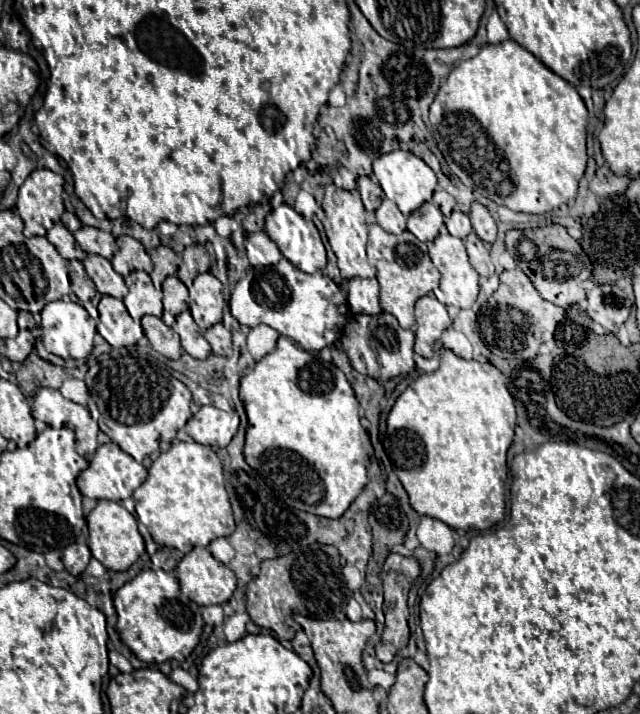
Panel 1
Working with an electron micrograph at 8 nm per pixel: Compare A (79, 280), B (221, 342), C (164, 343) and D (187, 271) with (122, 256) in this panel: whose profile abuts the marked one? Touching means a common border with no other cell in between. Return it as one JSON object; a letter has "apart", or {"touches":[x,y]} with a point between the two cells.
{"A":"apart","B":"apart","C":"apart","D":"apart"}

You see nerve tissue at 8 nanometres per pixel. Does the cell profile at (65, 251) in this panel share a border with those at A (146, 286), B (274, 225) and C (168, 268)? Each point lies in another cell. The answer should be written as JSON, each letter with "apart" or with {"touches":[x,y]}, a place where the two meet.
{"A":"apart","B":"apart","C":"apart"}

